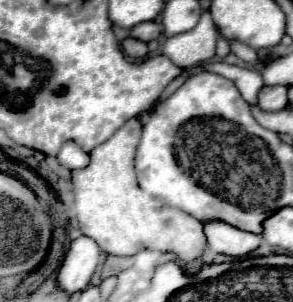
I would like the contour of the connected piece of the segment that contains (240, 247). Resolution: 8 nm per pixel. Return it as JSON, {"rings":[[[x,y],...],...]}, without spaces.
{"rings":[[[216,219],[202,221],[202,227],[204,227],[208,247],[214,253],[224,253],[224,255],[232,255],[232,257],[246,257],[250,251],[254,251],[262,243],[260,235],[242,231],[238,227],[230,227],[228,223],[222,223]]]}

